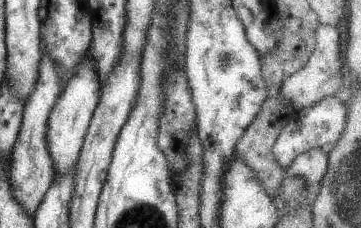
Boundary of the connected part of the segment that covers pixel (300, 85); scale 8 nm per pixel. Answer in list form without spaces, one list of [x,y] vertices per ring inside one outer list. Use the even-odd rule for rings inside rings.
[[[318,24],[314,30],[315,46],[312,53],[308,56],[307,62],[291,76],[282,80],[279,94],[284,103],[289,103],[293,110],[306,106],[311,106],[324,96],[335,94],[340,86],[341,66],[339,61],[339,34],[337,28],[329,25]]]

